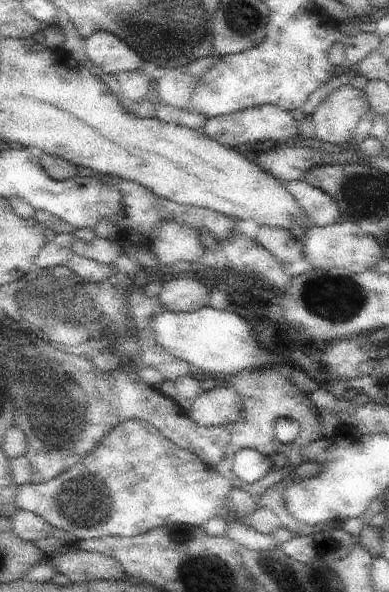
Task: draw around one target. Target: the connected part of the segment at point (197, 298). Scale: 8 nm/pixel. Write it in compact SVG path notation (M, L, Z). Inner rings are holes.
M167 277L157 298L164 311L193 312L209 306L211 293L197 279Z

